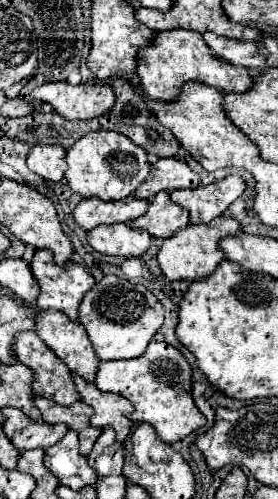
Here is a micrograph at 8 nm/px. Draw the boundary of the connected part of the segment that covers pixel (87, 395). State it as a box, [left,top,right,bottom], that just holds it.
[74,377,132,443]

